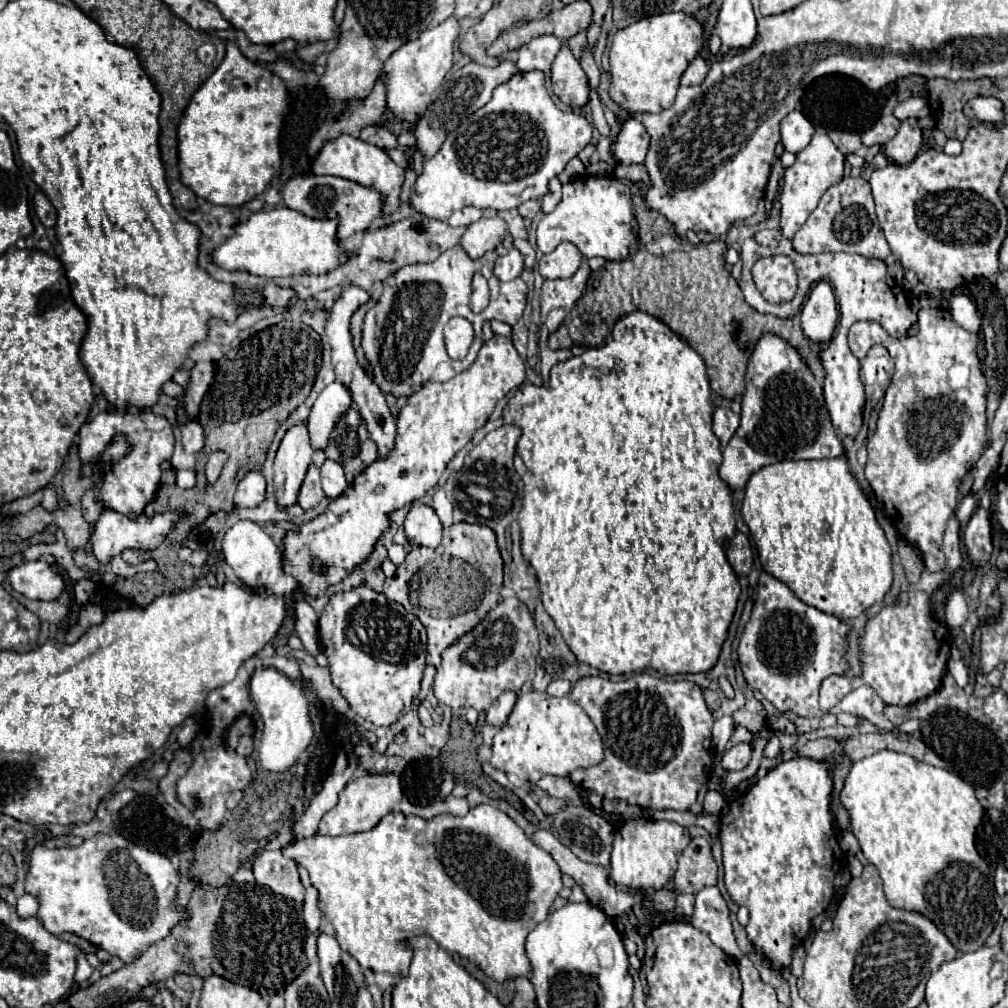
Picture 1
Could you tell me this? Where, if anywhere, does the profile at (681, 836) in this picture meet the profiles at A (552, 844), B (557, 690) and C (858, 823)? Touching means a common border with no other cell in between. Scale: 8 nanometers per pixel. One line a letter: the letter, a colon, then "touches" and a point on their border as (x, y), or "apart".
A: touches (618, 886)
B: apart
C: apart

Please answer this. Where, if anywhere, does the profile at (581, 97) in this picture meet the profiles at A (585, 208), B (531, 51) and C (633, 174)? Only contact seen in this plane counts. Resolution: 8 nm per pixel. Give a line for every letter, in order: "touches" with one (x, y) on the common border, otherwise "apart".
A: apart
B: touches (554, 58)
C: apart

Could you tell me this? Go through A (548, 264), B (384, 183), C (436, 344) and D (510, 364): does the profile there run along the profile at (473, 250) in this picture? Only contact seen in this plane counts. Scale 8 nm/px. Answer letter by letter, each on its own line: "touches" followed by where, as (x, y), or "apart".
A: apart
B: apart
C: touches (470, 256)
D: apart

